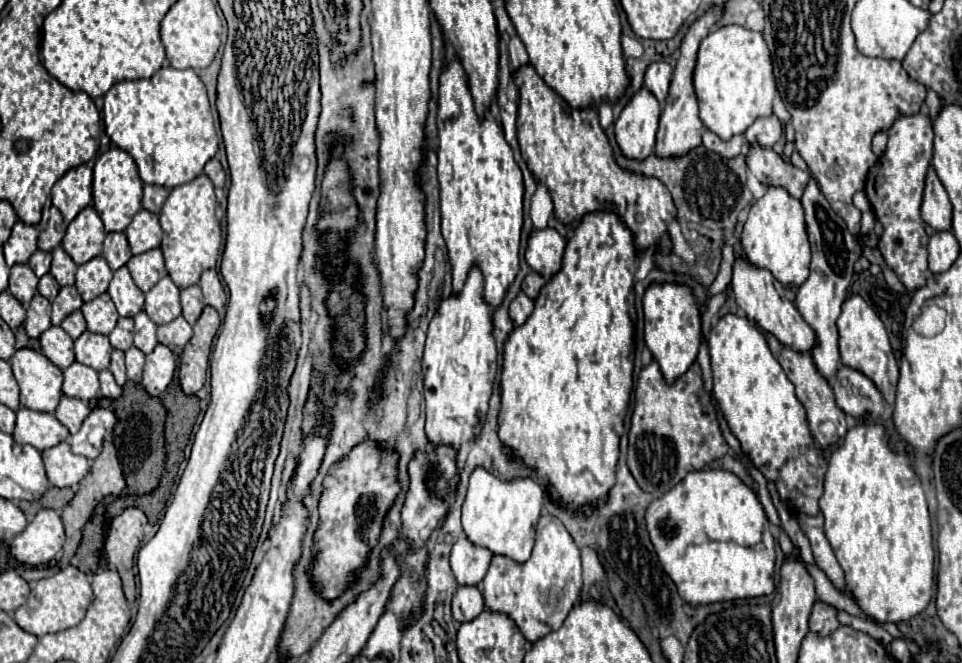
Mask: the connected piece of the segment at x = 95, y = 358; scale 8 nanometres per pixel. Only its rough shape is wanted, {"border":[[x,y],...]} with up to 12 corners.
{"border":[[83,331],[75,339],[79,363],[103,371],[109,367],[109,337]]}

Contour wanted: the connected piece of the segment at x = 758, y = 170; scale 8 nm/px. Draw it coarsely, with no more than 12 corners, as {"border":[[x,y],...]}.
{"border":[[759,143],[747,167],[763,185],[783,185],[801,199],[811,173]]}

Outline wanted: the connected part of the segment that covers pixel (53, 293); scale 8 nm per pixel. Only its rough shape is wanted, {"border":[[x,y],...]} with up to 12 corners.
{"border":[[51,273],[39,279],[39,293],[49,301],[57,297],[61,285]]}

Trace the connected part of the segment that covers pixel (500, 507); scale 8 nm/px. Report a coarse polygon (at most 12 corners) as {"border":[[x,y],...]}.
{"border":[[475,467],[463,529],[523,563],[545,489]]}

